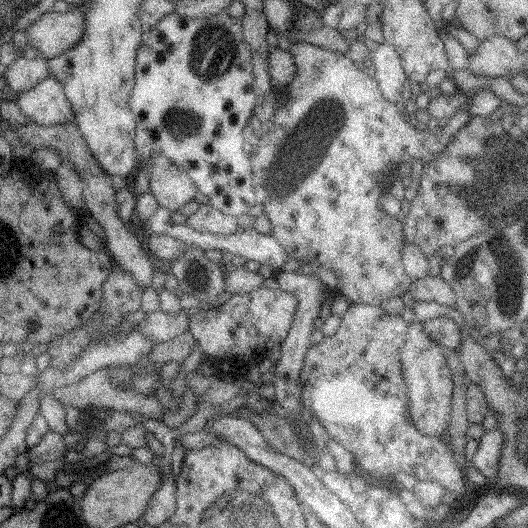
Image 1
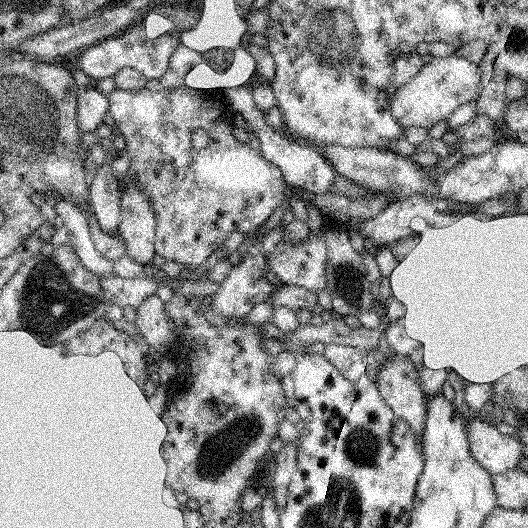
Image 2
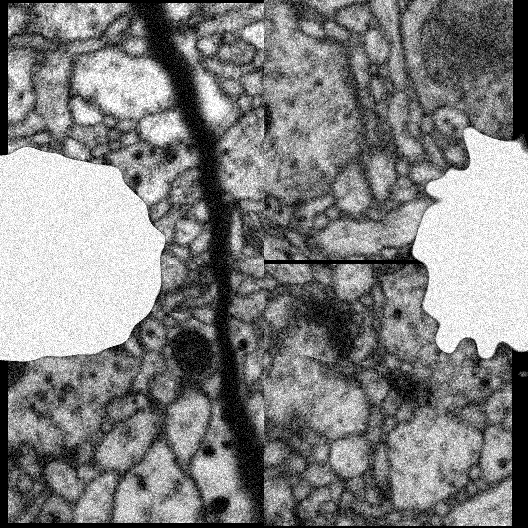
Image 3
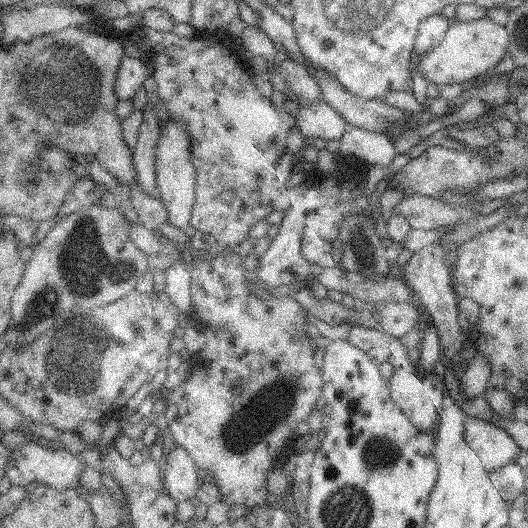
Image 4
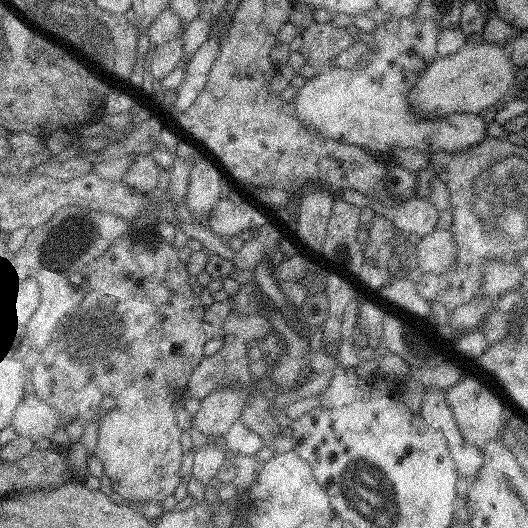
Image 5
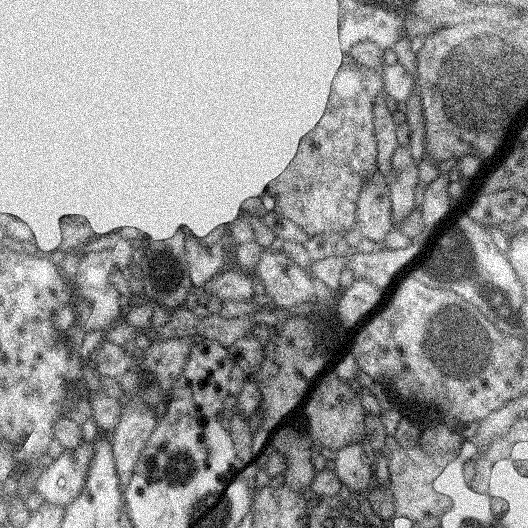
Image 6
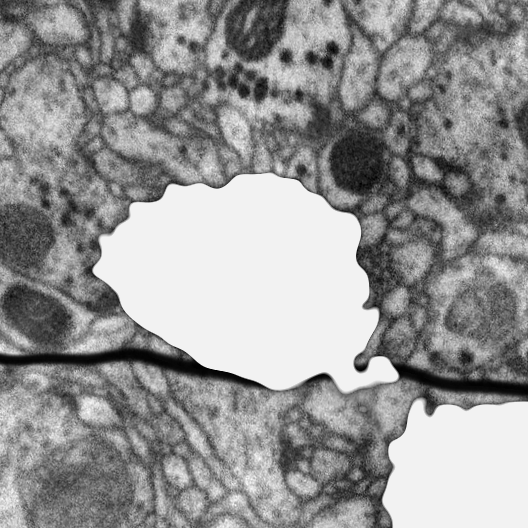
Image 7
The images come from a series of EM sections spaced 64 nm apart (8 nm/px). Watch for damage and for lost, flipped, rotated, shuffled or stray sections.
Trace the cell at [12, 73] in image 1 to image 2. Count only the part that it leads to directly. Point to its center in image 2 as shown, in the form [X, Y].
[514, 489]

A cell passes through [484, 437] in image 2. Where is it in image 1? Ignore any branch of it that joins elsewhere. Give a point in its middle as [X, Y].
[44, 103]

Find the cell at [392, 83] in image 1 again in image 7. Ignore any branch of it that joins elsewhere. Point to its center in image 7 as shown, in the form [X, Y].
[111, 96]

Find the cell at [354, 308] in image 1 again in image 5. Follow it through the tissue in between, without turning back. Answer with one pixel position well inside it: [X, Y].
[236, 135]

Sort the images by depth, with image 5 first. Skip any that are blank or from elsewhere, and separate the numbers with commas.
5, 7, 3, 6, 2, 4, 1

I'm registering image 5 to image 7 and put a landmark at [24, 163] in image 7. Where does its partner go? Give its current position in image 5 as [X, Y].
[114, 401]

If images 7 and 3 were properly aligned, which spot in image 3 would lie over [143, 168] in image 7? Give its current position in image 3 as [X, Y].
[339, 380]

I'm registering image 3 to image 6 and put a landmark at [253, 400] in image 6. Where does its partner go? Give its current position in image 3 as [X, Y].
[251, 375]

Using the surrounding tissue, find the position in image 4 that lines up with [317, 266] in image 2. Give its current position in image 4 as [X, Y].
[327, 219]

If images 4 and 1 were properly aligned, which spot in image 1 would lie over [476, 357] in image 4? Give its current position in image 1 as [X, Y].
[81, 192]

